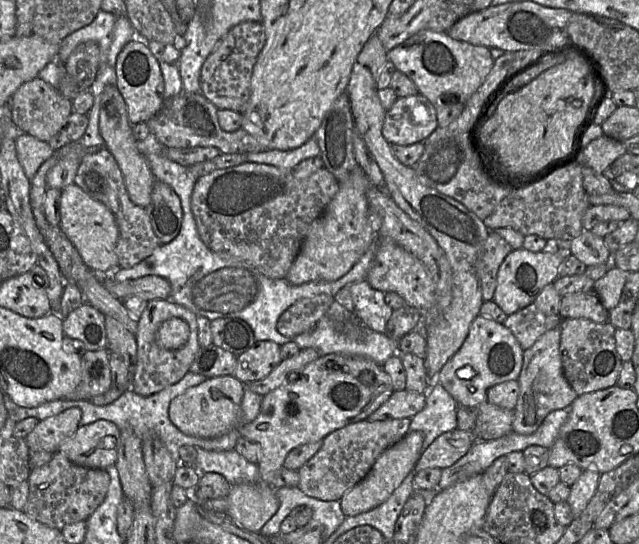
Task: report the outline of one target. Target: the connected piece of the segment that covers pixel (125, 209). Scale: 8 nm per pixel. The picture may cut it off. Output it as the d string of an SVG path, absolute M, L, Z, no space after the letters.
M104 146L82 157L73 184L80 187L92 199L105 204L114 214L119 229L115 249L119 268L129 269L135 266L163 245L152 229L145 208L135 205L130 200L121 169L113 155Z

